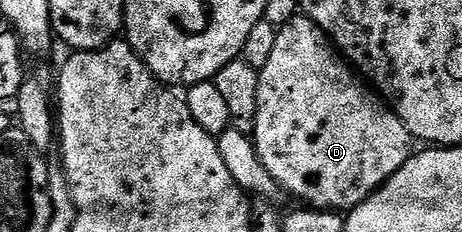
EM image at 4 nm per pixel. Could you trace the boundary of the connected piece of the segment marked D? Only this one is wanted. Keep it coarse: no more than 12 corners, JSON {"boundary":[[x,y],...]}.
{"boundary":[[305,16],[258,72],[254,147],[279,187],[349,212],[408,128]]}

